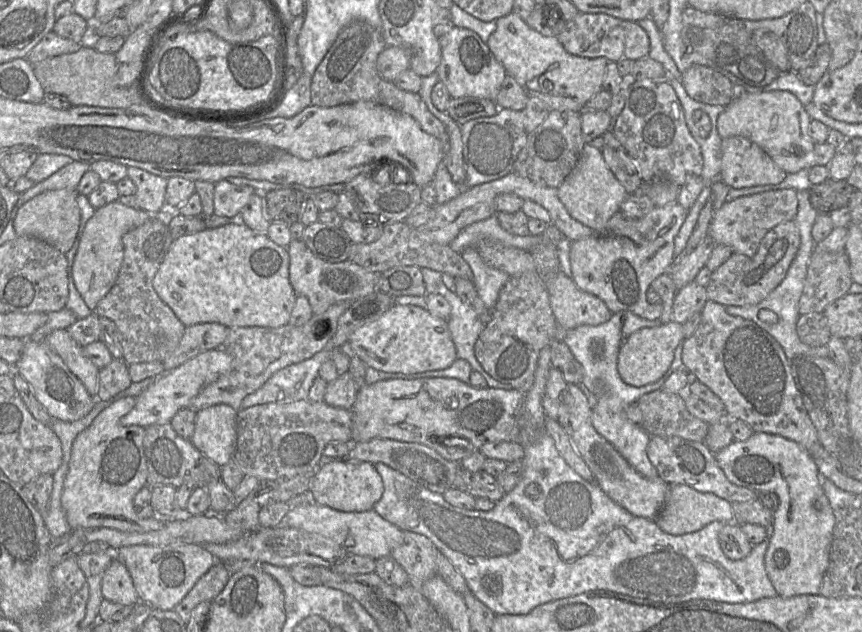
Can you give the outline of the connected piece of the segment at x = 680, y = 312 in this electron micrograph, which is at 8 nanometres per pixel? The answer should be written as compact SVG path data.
M693 281L677 290L672 320L684 324L695 313L701 313L708 301L706 288Z

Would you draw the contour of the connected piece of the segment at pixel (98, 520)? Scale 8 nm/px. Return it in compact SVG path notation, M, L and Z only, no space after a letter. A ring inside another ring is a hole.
M121 398L104 409L74 440L61 496L71 529L113 528L126 532L157 531L166 522L137 516L134 496L147 485L144 453L146 429L121 425L121 419L135 406L136 398Z

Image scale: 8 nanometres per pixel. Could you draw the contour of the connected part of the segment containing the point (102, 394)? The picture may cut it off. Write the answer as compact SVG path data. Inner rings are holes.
M112 359L111 363L100 370L96 400L109 401L125 391L132 384L128 366L122 359Z

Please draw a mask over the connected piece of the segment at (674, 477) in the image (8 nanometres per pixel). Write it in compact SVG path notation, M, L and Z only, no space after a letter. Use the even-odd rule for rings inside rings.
M651 436L647 454L656 468L659 477L666 483L687 485L704 493L712 493L730 503L748 502L758 498L758 493L733 484L716 461L705 442L683 439L681 437Z

